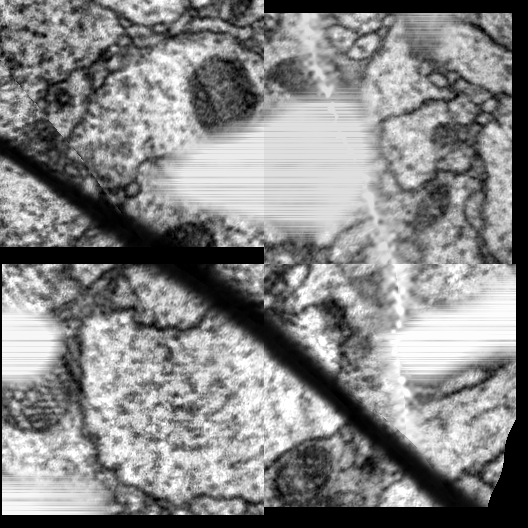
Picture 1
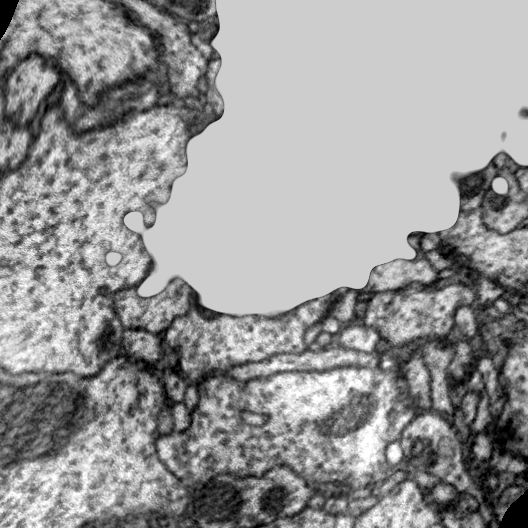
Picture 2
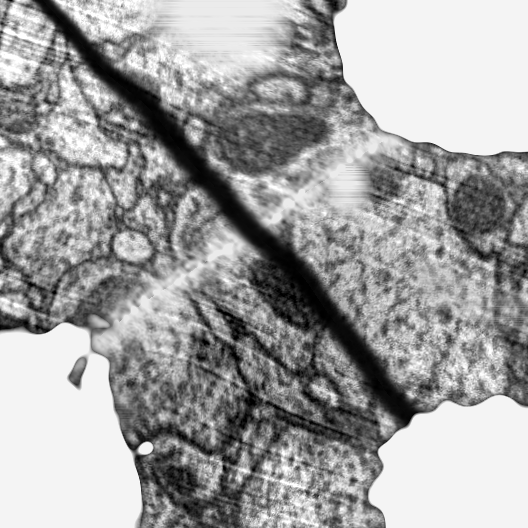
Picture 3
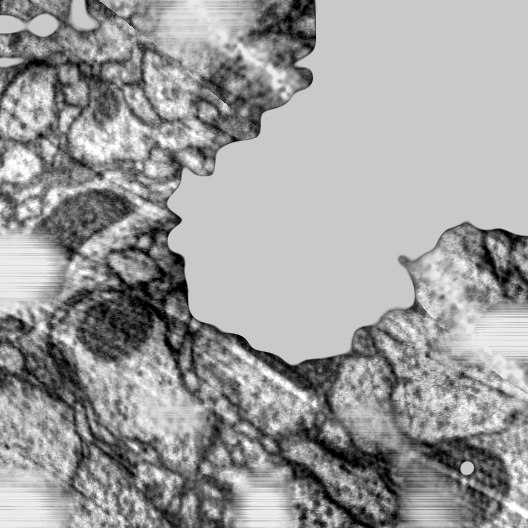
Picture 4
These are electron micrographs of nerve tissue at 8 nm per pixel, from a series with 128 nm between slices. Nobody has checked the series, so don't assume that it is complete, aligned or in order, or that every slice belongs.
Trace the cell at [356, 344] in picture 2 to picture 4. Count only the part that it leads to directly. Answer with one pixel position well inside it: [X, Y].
[131, 263]

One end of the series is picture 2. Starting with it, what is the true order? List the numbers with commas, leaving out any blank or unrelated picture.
2, 3, 1, 4

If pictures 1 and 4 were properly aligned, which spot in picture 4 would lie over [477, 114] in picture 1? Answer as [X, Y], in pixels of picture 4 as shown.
[86, 69]

